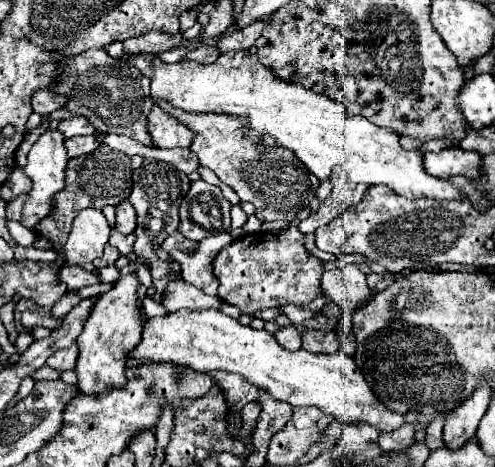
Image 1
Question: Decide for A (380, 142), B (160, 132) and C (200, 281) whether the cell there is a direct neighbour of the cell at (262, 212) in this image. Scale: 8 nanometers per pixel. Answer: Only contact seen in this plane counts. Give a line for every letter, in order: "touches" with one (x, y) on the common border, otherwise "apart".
A: touches (213, 113)
B: touches (179, 121)
C: apart

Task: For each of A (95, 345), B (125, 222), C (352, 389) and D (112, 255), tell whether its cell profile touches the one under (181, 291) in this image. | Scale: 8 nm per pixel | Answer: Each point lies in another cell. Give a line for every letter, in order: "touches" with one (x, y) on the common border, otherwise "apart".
A: apart
B: apart
C: touches (195, 310)
D: apart

